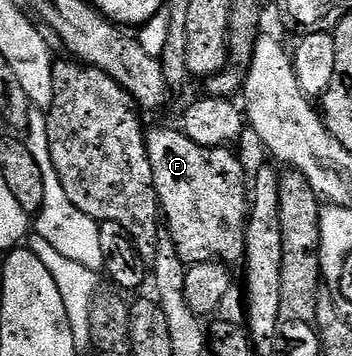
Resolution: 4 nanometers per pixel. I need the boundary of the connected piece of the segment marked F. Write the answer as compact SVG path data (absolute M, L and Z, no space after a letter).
M178 129L175 130L155 130L146 135L147 139L147 159L153 168L153 184L155 191L159 197L161 207L161 218L165 223L166 233L173 240L173 244L177 248L177 256L181 256L181 260L187 266L196 266L202 262L214 262L216 260L224 264L242 263L243 261L243 235L247 228L247 215L249 213L249 182L243 179L243 162L234 154L234 149L227 146L202 146L193 140L189 140L186 136L181 136Z

